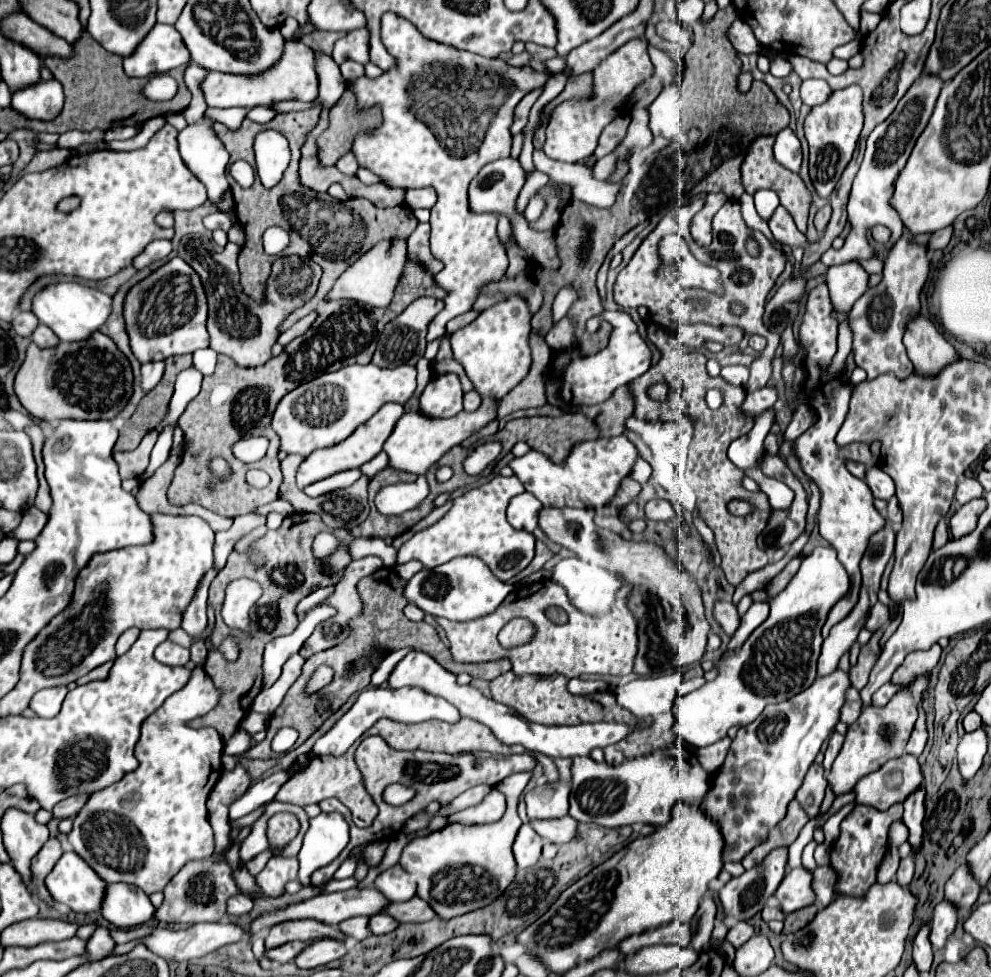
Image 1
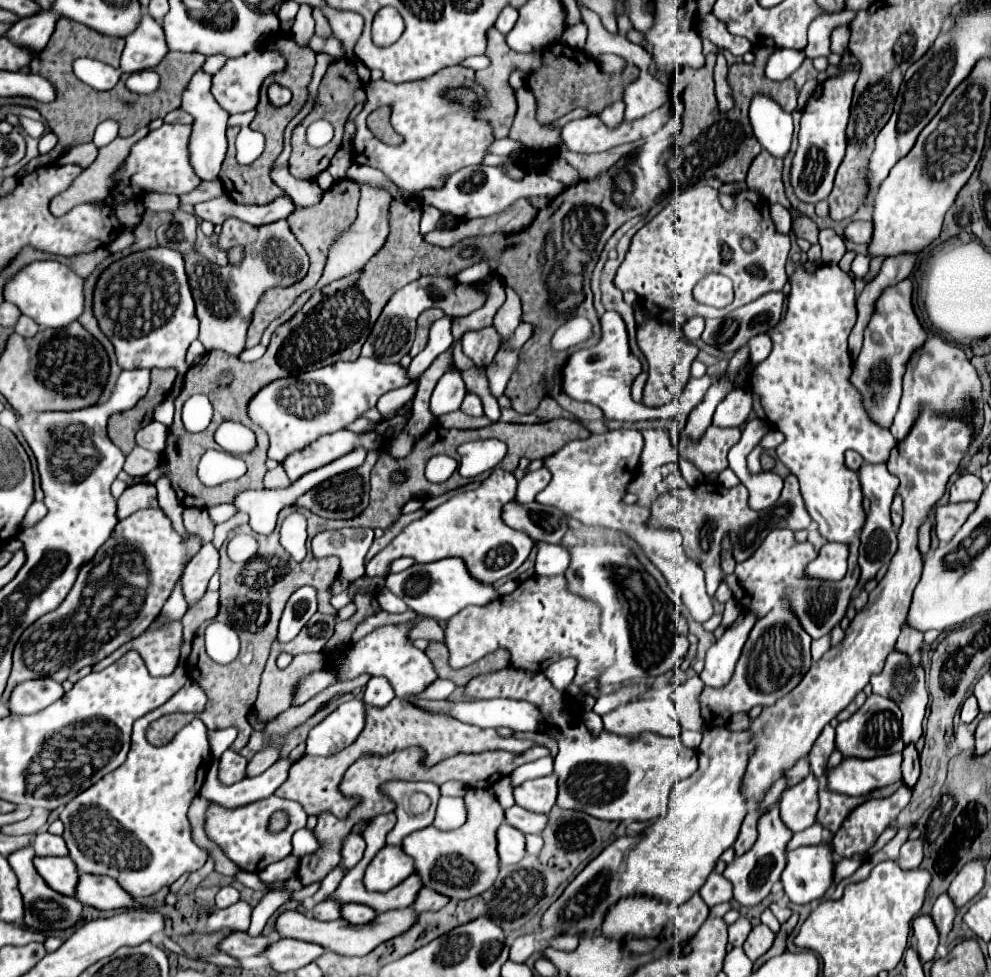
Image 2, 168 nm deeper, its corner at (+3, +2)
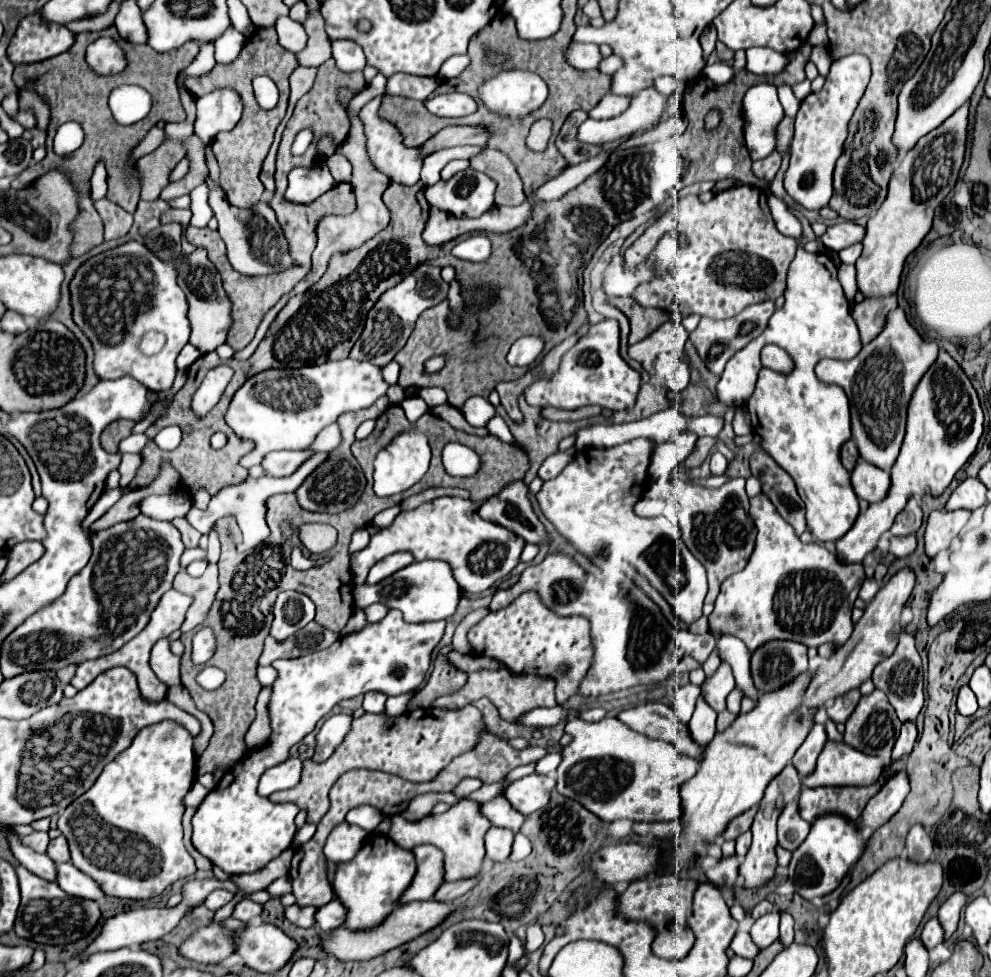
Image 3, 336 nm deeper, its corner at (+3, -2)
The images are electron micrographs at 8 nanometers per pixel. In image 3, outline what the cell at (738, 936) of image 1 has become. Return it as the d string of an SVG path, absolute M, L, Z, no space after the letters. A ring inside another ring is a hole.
M738 931L738 933L736 933L736 937L732 939L730 949L732 949L738 957L744 957L744 959L754 959L754 957L760 953L760 947L752 941L750 933L746 933L746 931Z

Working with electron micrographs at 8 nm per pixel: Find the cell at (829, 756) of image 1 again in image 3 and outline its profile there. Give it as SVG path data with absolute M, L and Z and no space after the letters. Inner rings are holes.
M816 723L810 731L810 735L806 737L806 741L798 747L794 759L792 759L792 765L796 767L796 771L800 775L808 775L812 773L814 765L816 765L816 759L820 755L820 749L824 749L824 743L828 741L826 737L826 731L824 731L824 725Z

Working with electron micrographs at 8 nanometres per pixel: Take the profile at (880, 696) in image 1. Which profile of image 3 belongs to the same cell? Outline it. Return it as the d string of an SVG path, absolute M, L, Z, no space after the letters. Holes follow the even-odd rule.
M912 633L900 635L900 643L898 643L896 651L888 659L884 659L876 665L876 669L872 673L872 681L874 681L876 689L882 689L888 695L900 721L908 721L908 719L914 721L916 719L916 715L924 707L924 681L922 681L922 661L916 651Z

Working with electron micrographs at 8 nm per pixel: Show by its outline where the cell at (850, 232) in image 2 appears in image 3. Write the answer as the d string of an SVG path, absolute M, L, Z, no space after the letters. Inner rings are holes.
M842 221L842 223L836 223L836 225L830 225L826 229L826 233L820 237L820 241L832 249L832 251L840 251L856 241L862 241L864 239L864 227L852 223L852 221Z

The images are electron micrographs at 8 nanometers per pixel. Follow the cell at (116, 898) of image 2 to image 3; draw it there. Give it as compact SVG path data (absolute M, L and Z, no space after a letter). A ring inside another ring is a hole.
M60 863L56 865L56 885L74 897L84 897L92 901L100 901L104 893L100 893L96 881L92 881L88 875L80 873L72 863Z

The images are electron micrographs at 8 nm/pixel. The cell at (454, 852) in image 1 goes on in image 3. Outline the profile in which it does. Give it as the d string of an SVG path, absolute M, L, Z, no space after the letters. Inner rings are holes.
M460 801L452 805L446 813L440 815L432 813L418 821L408 821L402 815L392 815L388 837L392 837L392 841L396 841L404 849L412 849L422 843L436 845L438 849L444 851L444 867L446 867L444 877L448 881L456 881L480 873L484 859L484 835L488 829L490 829L490 821L486 817L480 817L480 803Z

